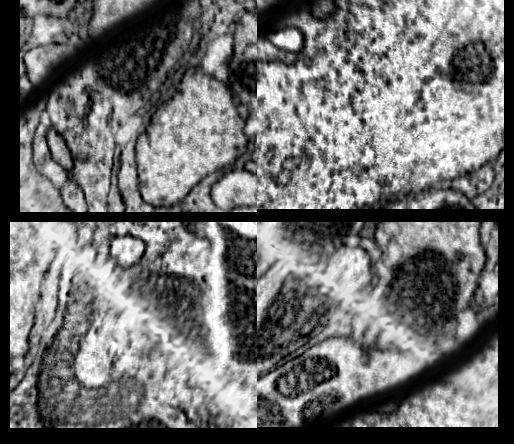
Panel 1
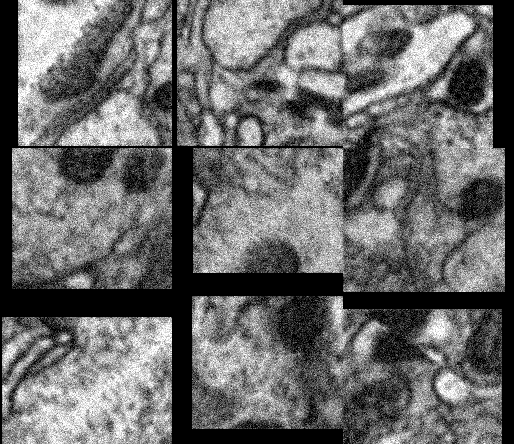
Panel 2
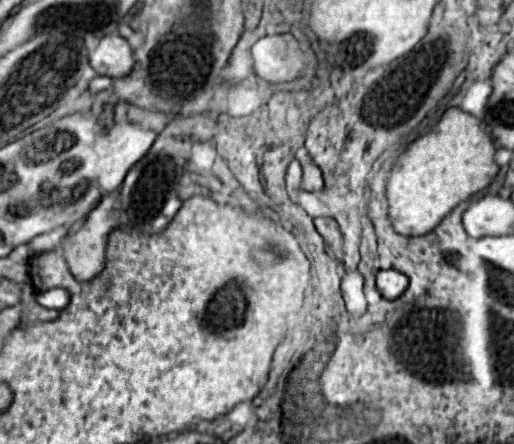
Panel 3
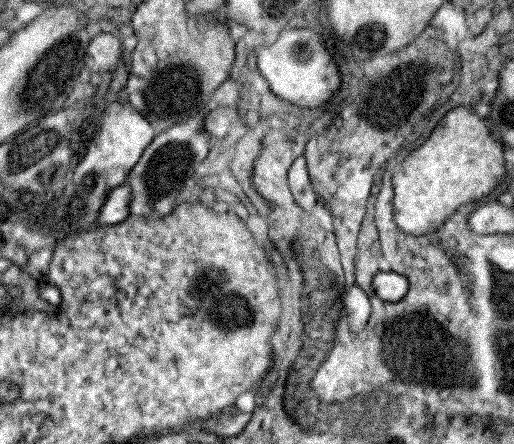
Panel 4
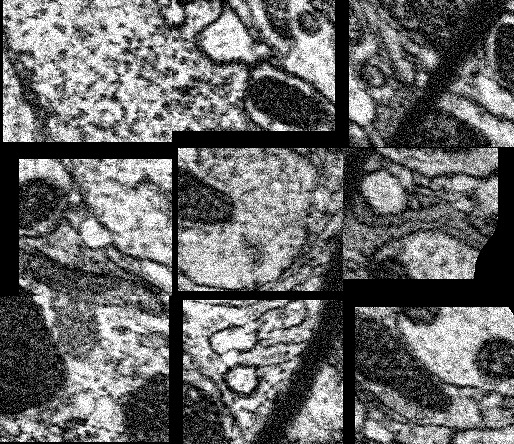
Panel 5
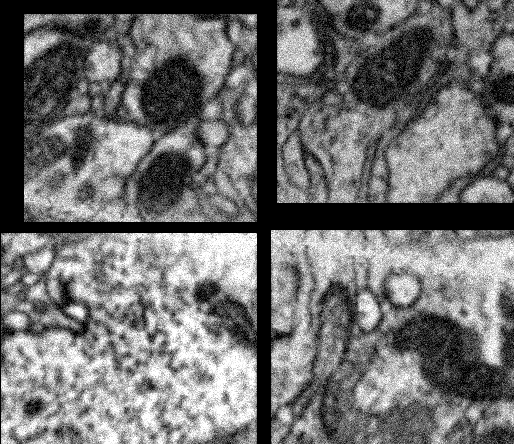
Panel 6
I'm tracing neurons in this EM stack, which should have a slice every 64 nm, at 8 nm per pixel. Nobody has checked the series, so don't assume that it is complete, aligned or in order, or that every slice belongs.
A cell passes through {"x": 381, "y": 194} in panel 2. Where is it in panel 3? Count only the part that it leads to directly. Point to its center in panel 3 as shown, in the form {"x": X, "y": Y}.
{"x": 276, "y": 58}

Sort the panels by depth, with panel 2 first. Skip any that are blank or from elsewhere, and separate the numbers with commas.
2, 5, 3, 1, 6, 4

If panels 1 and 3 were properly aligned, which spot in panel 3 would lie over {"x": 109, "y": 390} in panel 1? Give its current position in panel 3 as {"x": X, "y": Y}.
{"x": 354, "y": 407}

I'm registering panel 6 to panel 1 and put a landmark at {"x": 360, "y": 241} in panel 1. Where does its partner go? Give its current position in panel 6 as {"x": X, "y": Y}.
{"x": 117, "y": 38}

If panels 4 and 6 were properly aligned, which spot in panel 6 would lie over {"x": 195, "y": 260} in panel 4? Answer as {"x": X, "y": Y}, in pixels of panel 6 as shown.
{"x": 194, "y": 268}

